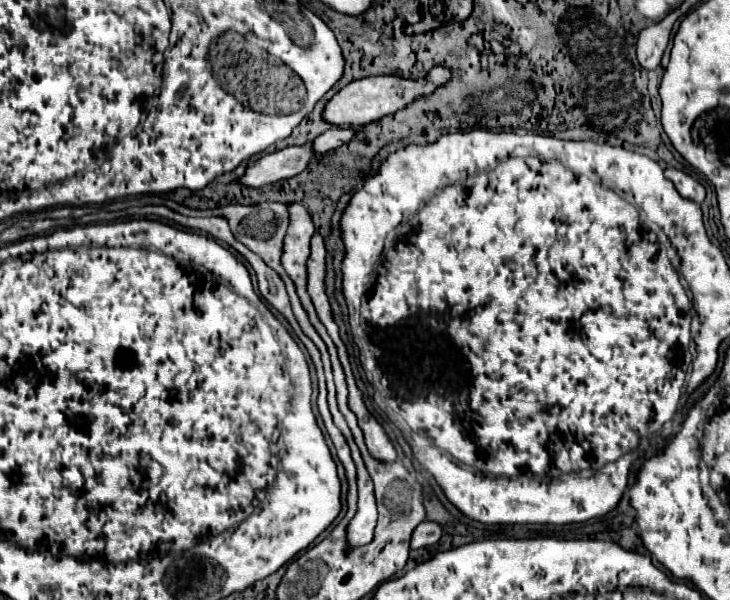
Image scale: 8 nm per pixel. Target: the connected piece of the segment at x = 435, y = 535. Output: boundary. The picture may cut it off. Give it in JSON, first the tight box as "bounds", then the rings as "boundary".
{"bounds":[411,521,443,549],"boundary":[[[423,521],[419,523],[419,527],[413,531],[411,537],[411,547],[413,549],[421,549],[427,545],[435,545],[443,535],[443,527],[435,521]]]}

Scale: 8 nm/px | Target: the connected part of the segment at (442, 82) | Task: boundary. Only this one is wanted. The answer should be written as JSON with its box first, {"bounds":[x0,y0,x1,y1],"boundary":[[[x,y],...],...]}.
{"bounds":[325,65,451,127],"boundary":[[[435,65],[429,73],[427,73],[427,83],[421,85],[419,81],[413,79],[403,79],[403,77],[395,77],[395,75],[379,75],[379,77],[365,77],[365,79],[357,79],[353,83],[349,83],[347,87],[343,87],[327,105],[325,105],[325,121],[329,121],[331,125],[337,127],[359,127],[359,125],[367,125],[367,123],[375,123],[387,115],[395,115],[397,111],[403,111],[407,105],[411,105],[413,101],[417,101],[421,95],[427,97],[431,93],[435,93],[439,87],[445,87],[451,81],[451,69],[443,67],[443,65]]]}

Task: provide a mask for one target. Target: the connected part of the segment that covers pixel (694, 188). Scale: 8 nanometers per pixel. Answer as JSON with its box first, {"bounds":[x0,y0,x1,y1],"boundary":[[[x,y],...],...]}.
{"bounds":[665,167,705,203],"boundary":[[[669,167],[669,169],[665,169],[665,177],[669,181],[673,181],[673,185],[677,187],[677,191],[683,199],[689,199],[689,201],[695,201],[695,203],[705,201],[705,187],[699,181],[695,181],[693,177],[689,177],[687,173]]]}

